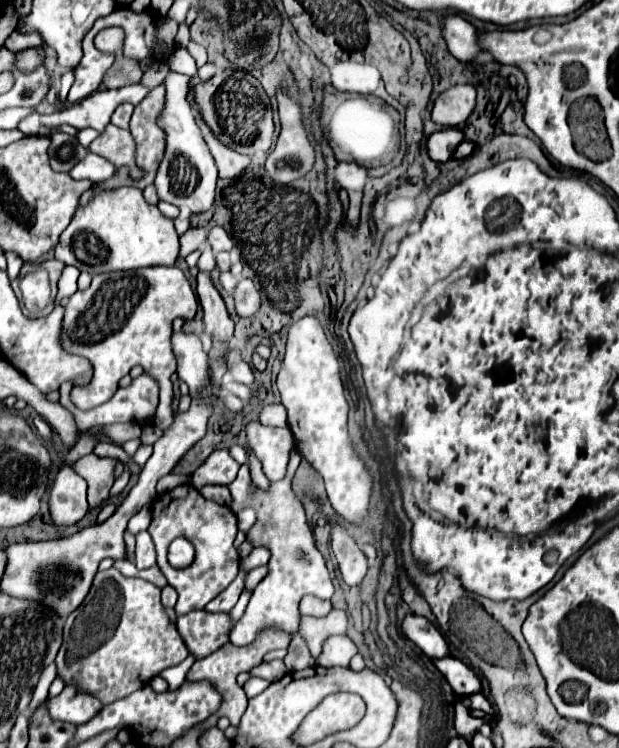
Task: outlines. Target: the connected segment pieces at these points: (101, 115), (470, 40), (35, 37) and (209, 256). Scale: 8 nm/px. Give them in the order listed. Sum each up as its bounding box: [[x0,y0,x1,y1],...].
[[19,84,149,134],[441,14,481,62],[4,31,44,52],[197,246,215,272]]

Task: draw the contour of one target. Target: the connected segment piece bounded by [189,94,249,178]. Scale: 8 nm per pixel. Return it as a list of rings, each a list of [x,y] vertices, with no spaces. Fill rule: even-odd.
[[[189,94],[189,102],[193,106],[193,112],[195,112],[195,118],[197,118],[197,124],[203,132],[203,138],[215,158],[215,164],[219,168],[219,176],[221,178],[237,178],[241,172],[245,172],[245,168],[249,166],[249,156],[245,154],[239,154],[231,148],[227,148],[225,144],[219,144],[219,140],[215,140],[215,134],[211,132],[211,128],[207,128],[207,124],[203,124],[203,118],[201,118],[201,112],[199,112],[199,106],[193,98],[193,94]]]

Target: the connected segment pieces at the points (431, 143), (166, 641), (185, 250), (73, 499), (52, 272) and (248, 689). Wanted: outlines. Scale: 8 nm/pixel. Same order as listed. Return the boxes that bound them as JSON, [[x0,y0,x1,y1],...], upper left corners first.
[[427,128,463,162],[55,568,189,704],[179,226,207,258],[49,466,87,526],[43,260,65,298],[243,678,269,698]]

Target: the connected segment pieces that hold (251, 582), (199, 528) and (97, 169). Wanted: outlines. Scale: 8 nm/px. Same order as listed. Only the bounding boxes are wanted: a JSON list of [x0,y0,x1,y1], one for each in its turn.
[[243,566,267,590],[149,484,239,614],[71,152,115,182]]

